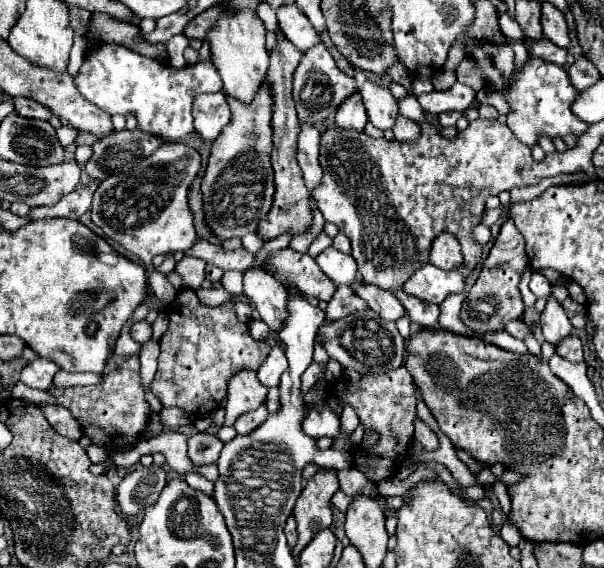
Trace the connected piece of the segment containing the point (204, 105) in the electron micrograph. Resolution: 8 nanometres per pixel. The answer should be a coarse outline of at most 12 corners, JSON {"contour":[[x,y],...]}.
{"contour":[[225,94],[193,100],[193,128],[213,142],[231,112]]}

